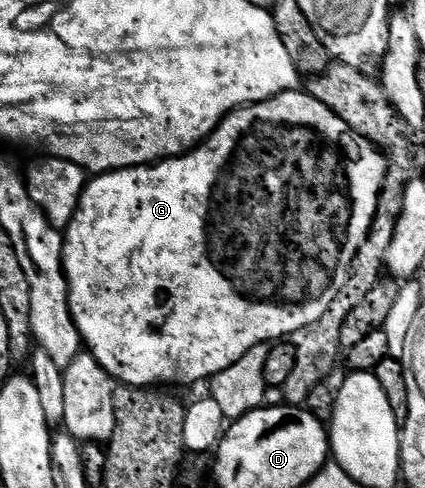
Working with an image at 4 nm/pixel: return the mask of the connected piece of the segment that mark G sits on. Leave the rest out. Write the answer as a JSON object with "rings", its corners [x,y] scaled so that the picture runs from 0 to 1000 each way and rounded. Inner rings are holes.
{"rings":[[[704,180],[546,227],[482,291],[414,324],[228,359],[193,398],[174,449],[153,465],[146,500],[146,545],[165,584],[165,637],[200,715],[285,789],[381,795],[407,783],[482,785],[555,746],[593,713],[708,686],[779,631],[819,574],[838,520],[878,463],[908,346],[911,318],[896,305],[833,270],[781,221],[762,221],[753,205]]]}

